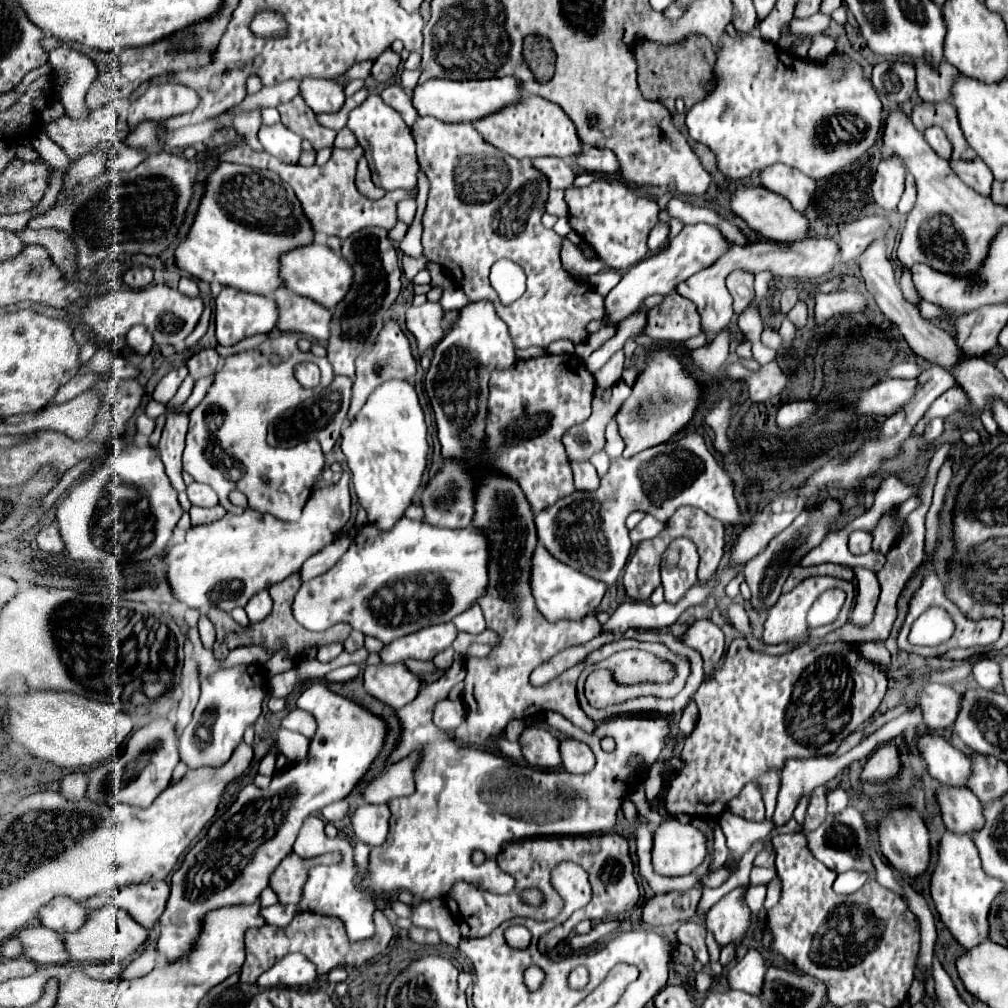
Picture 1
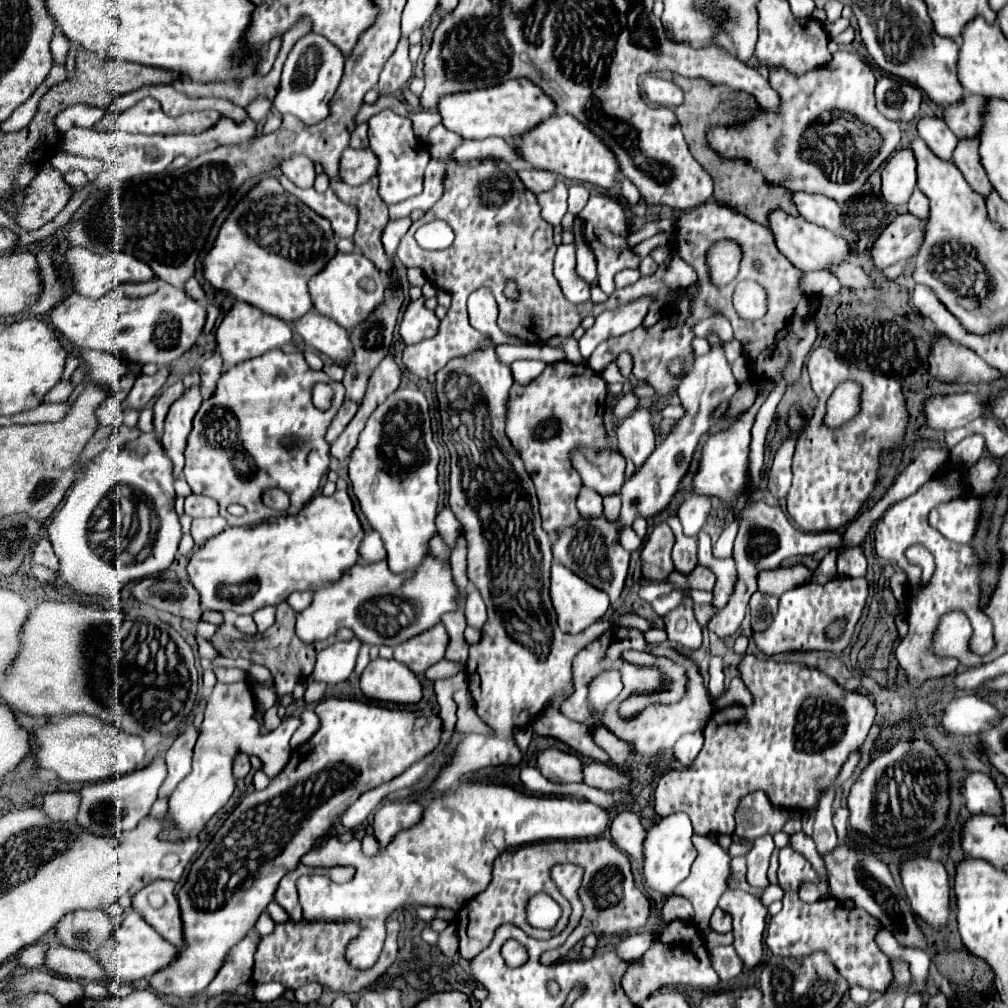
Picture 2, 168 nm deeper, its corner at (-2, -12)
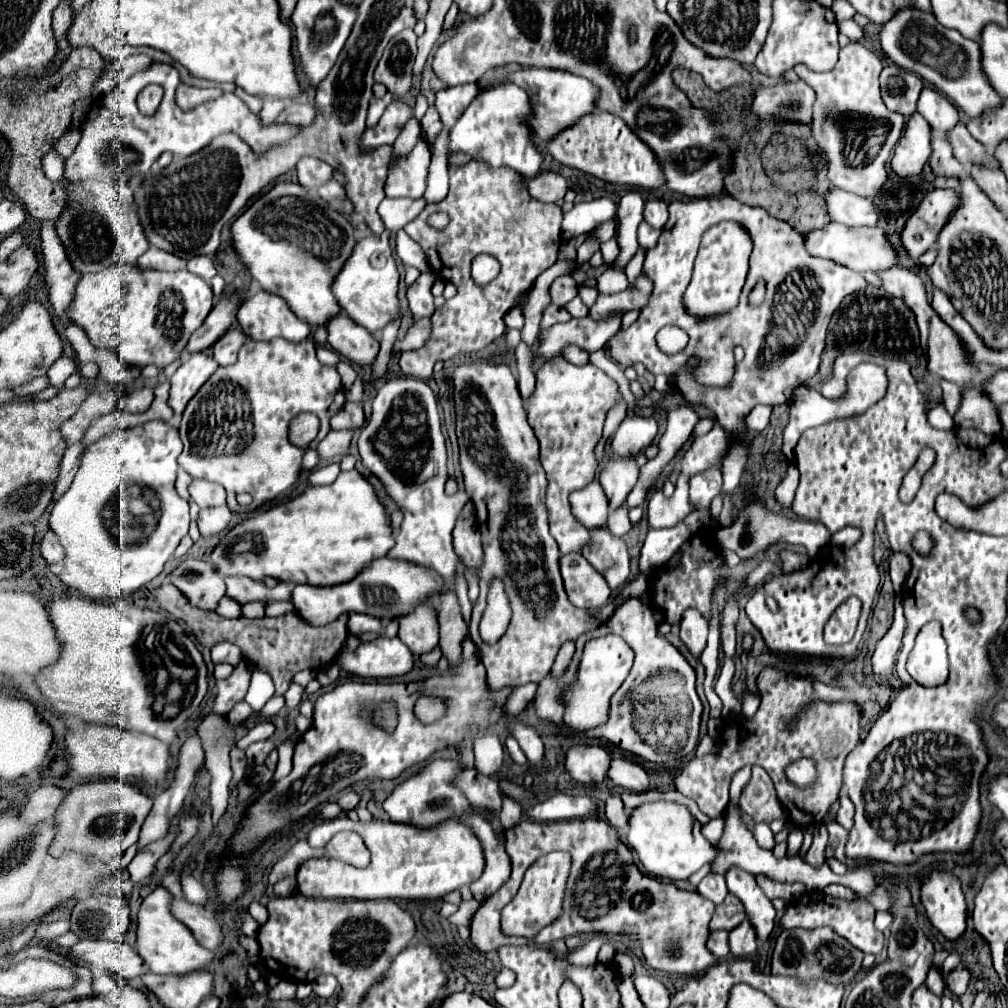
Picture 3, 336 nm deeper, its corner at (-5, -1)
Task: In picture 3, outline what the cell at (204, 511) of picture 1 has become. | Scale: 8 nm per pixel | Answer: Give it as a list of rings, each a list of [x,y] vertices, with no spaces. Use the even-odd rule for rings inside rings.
[[[216,506],[216,508],[204,508],[198,516],[198,528],[202,536],[212,536],[222,532],[232,520],[232,512],[228,506]]]

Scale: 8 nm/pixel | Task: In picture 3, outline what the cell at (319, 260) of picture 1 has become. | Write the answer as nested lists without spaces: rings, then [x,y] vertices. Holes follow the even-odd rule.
[[[388,234],[364,236],[356,244],[346,268],[334,280],[334,296],[342,310],[360,326],[368,328],[372,334],[380,334],[386,324],[398,318],[398,280],[400,272],[392,256]]]

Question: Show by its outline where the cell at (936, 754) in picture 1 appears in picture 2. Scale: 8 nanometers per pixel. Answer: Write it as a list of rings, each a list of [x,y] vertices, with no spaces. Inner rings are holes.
[[[965,773],[959,787],[961,797],[971,813],[987,813],[987,815],[1001,815],[1001,795],[993,779],[983,773]]]

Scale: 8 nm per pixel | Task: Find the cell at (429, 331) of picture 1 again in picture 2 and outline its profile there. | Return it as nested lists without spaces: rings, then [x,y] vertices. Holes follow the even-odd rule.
[[[423,297],[417,301],[411,301],[407,305],[407,311],[401,319],[401,339],[407,345],[417,345],[423,339],[431,339],[439,331],[439,319],[433,311],[423,307]]]

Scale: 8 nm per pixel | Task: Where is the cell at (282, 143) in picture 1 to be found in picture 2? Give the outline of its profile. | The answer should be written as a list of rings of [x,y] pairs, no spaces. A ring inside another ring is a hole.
[[[289,155],[279,163],[281,173],[291,179],[295,185],[299,187],[311,187],[315,181],[315,169],[313,169],[313,161],[305,155]]]

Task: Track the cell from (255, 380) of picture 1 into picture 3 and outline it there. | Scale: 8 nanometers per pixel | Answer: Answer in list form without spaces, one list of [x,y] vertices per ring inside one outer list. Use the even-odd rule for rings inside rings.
[[[284,338],[260,342],[246,340],[246,344],[240,348],[236,364],[220,366],[188,402],[180,420],[180,440],[184,444],[184,452],[180,454],[178,464],[194,478],[216,480],[218,484],[222,484],[228,492],[230,510],[234,512],[242,510],[242,506],[236,500],[236,494],[240,492],[248,492],[252,496],[250,508],[256,510],[260,504],[276,498],[298,480],[304,450],[290,444],[288,440],[290,420],[302,412],[318,414],[320,432],[308,446],[316,450],[318,442],[330,432],[330,414],[340,410],[342,404],[344,390],[340,384],[340,374],[336,372],[334,366],[324,366],[318,362],[314,340],[308,338],[298,344],[288,342]]]

